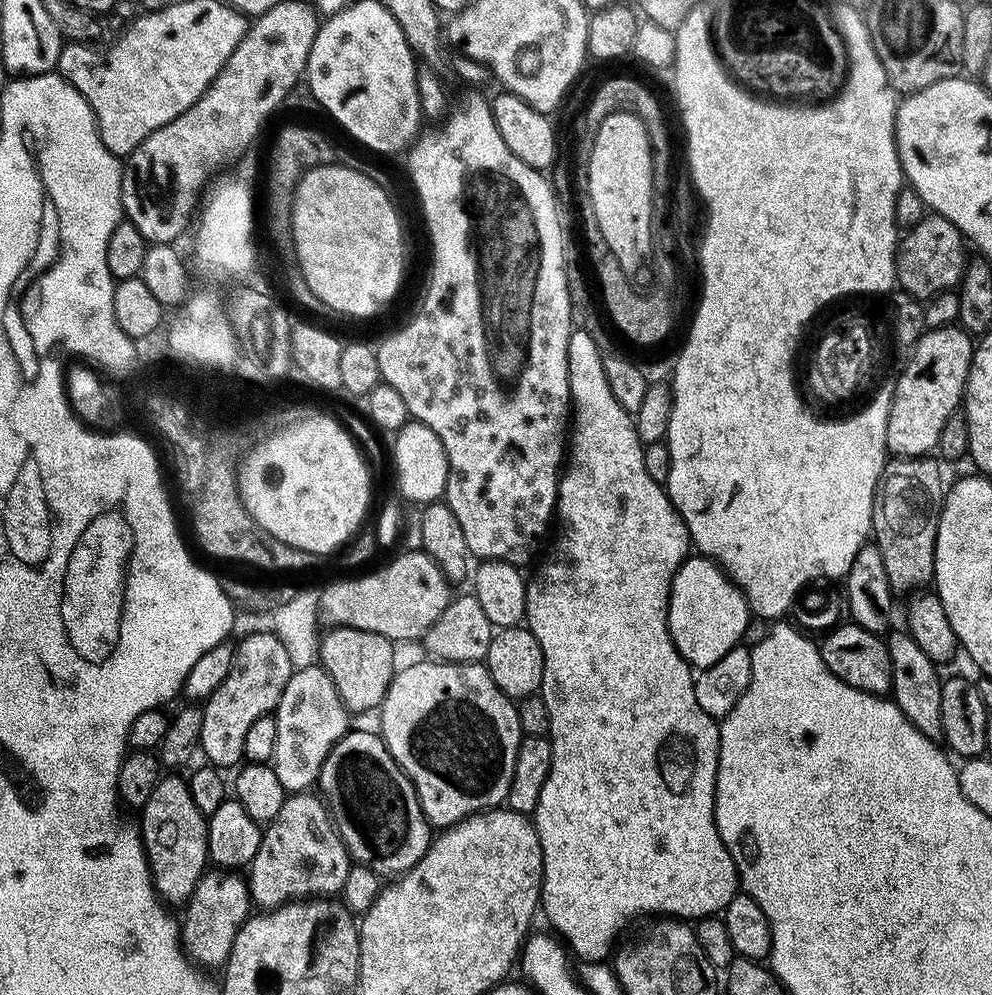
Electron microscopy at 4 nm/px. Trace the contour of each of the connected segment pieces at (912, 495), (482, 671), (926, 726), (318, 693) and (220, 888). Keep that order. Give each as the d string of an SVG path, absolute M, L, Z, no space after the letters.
M914 456L892 458L885 463L880 483L876 485L876 500L872 504L872 531L874 543L882 550L882 562L886 562L886 574L897 593L911 593L933 583L936 574L936 535L938 522L944 509L946 483L940 477L940 468L932 458Z
M424 658L421 664L412 664L409 668L401 667L393 676L390 686L386 690L386 698L380 703L378 709L378 715L380 715L378 732L379 735L384 737L384 744L390 750L394 762L398 762L400 769L411 778L412 785L416 787L424 817L427 818L429 825L433 829L443 830L450 828L458 821L465 820L467 816L473 816L476 812L486 812L499 808L507 801L510 782L514 778L514 762L516 761L522 735L520 716L516 713L515 707L517 708L517 705L496 685L487 667L480 662L474 664L446 664L431 658Z
M893 631L887 637L892 663L892 691L894 703L902 710L902 714L924 736L939 741L944 735L942 722L942 676L936 673L938 664L926 656L925 651L907 631Z
M331 683L297 684L284 686L284 692L275 708L276 738L272 765L275 774L287 793L300 794L320 774L324 762L331 757L333 746L347 733L352 724L351 717L342 713L342 704L334 698Z
M211 874L205 875L203 879L200 879L196 884L190 899L187 901L186 907L188 907L188 913L185 916L182 916L182 944L186 949L187 955L191 957L197 965L205 966L204 964L209 964L210 967L219 969L221 965L225 963L228 959L228 955L232 952L232 943L234 938L238 934L238 930L244 925L244 921L247 920L250 916L250 893L248 890L248 880L245 877L240 877L240 874L224 874L224 876L219 880L216 876L211 876Z

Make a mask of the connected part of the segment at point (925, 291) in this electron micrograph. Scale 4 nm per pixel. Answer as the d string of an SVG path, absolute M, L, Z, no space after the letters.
M927 214L908 233L901 235L896 250L896 283L908 295L928 302L941 292L955 289L960 284L966 265L966 241L946 218Z

